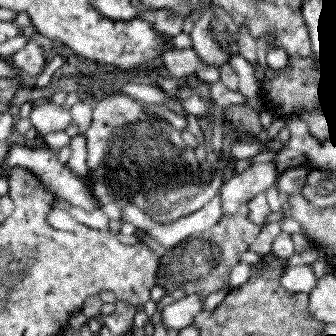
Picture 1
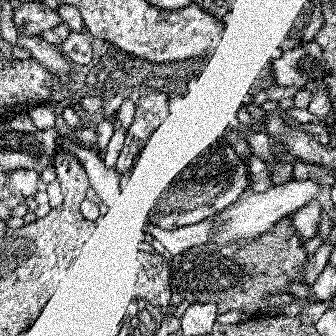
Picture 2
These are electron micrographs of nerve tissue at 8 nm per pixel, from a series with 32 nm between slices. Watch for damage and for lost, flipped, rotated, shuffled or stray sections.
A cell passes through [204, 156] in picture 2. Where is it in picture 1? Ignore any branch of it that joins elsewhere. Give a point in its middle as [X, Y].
[144, 167]

